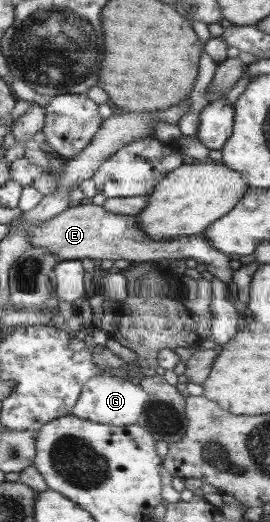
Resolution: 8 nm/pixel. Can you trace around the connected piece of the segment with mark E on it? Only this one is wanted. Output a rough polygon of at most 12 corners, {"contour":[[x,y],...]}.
{"contour":[[78,204],[27,229],[62,261],[194,259],[230,283],[203,234],[150,241],[135,216]]}

